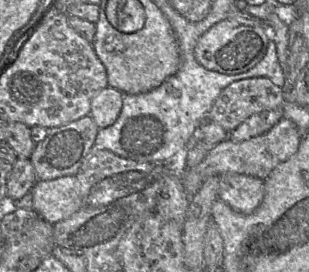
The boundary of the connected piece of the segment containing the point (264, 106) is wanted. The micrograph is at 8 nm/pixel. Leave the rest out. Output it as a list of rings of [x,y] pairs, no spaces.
[[[267,77],[246,78],[223,89],[207,113],[211,122],[231,132],[251,115],[282,107],[284,92]]]

